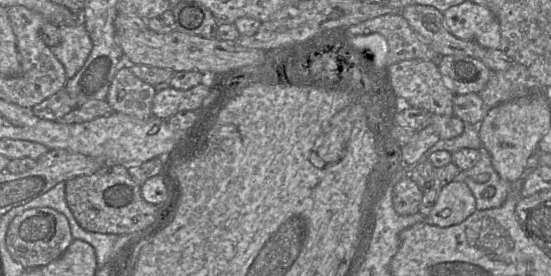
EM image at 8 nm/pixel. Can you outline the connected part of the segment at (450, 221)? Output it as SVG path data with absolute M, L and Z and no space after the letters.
M452 181L441 187L428 222L446 228L460 224L476 211L476 200L464 181Z

